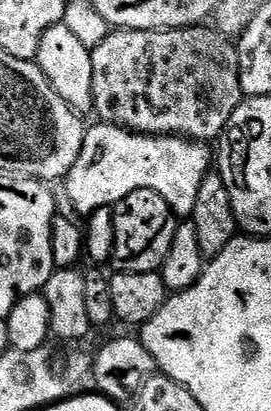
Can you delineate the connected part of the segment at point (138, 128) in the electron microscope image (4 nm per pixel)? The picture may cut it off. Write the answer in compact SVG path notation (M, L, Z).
M203 24L188 25L184 29L116 29L109 32L108 37L99 47L92 50L92 62L94 63L94 87L92 88L92 109L97 113L101 122L110 125L122 125L134 133L149 133L155 137L186 137L193 141L212 143L224 132L224 128L230 123L230 115L240 102L245 100L240 82L240 60L233 38L225 37L219 29Z

